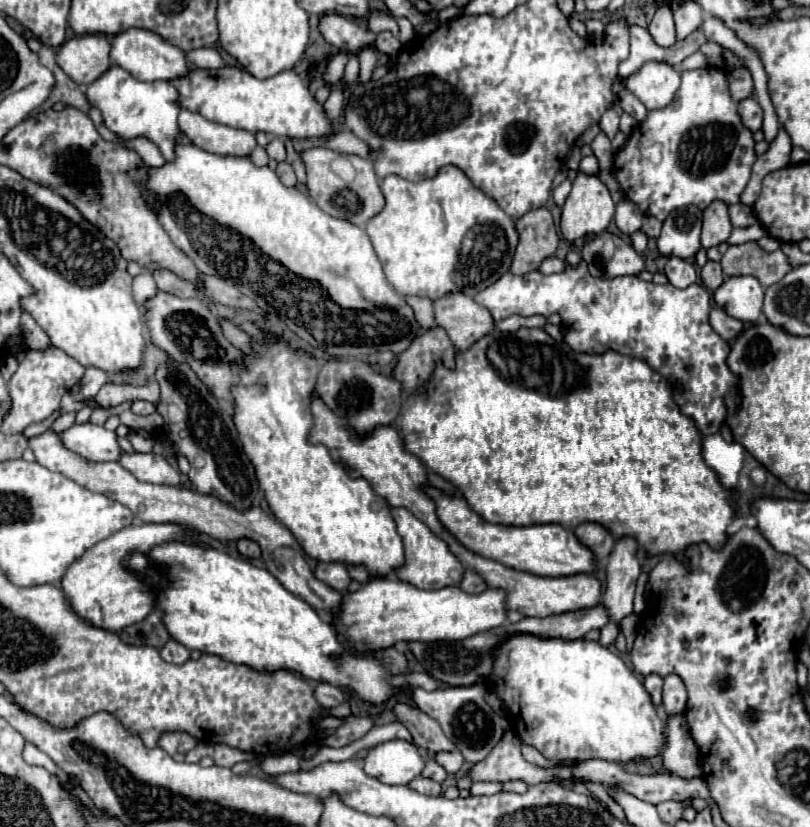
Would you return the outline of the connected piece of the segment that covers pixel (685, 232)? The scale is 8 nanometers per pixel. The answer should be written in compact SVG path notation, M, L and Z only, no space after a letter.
M683 206L667 216L663 222L661 236L657 240L659 252L663 256L677 256L677 258L693 258L699 244L701 234L701 210L697 206Z

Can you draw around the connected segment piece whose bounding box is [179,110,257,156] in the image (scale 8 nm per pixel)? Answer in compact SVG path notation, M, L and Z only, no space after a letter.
M181 110L179 112L179 130L199 148L215 154L233 154L247 156L255 146L255 136L247 130L237 130L211 122L197 112Z

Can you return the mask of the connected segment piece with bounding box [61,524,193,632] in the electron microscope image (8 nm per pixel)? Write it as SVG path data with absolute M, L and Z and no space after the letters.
M141 524L123 528L115 532L115 536L109 536L107 540L101 540L99 544L83 552L81 558L69 564L67 572L61 578L61 590L65 592L71 610L91 626L109 632L119 632L131 624L141 622L155 606L155 590L149 584L145 584L139 576L135 576L131 570L125 570L125 566L121 564L123 556L131 552L147 552L153 546L171 540L193 542L189 536L185 536L185 526Z

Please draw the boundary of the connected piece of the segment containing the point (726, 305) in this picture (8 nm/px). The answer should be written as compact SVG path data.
M729 276L713 292L713 300L727 316L741 322L755 322L763 306L763 288L753 276Z

